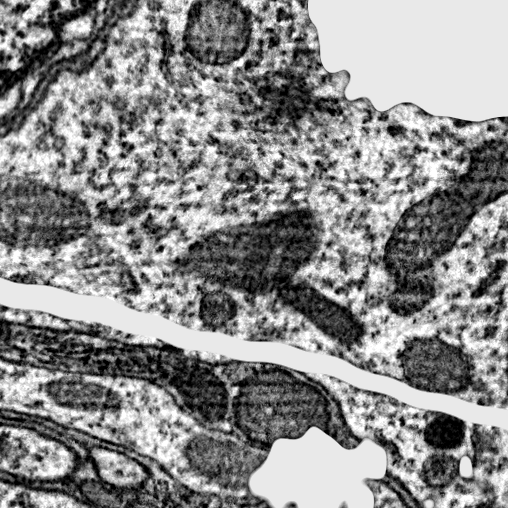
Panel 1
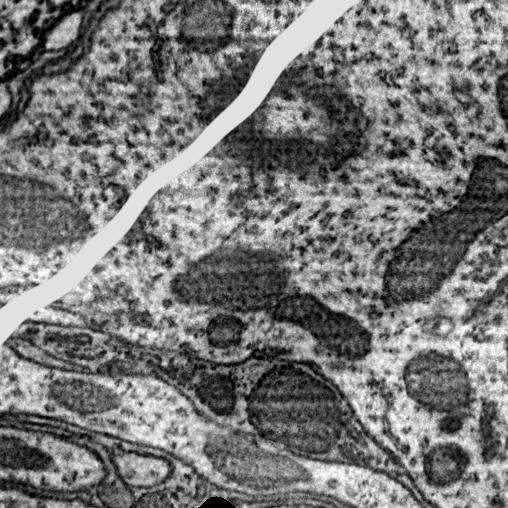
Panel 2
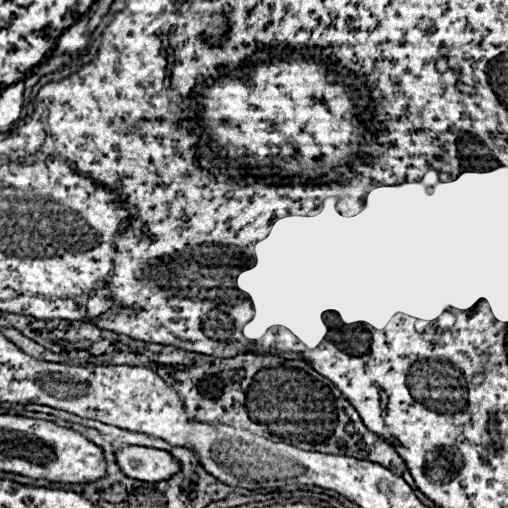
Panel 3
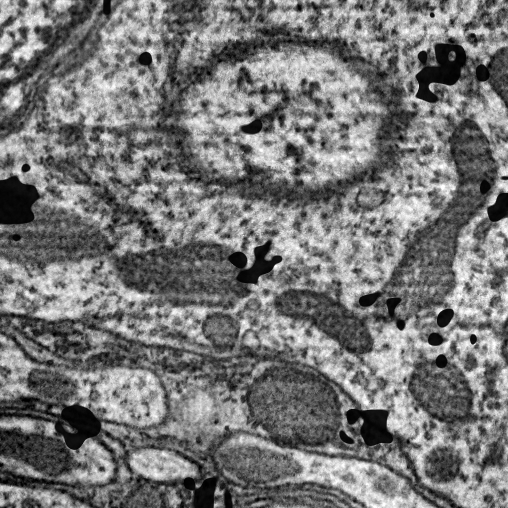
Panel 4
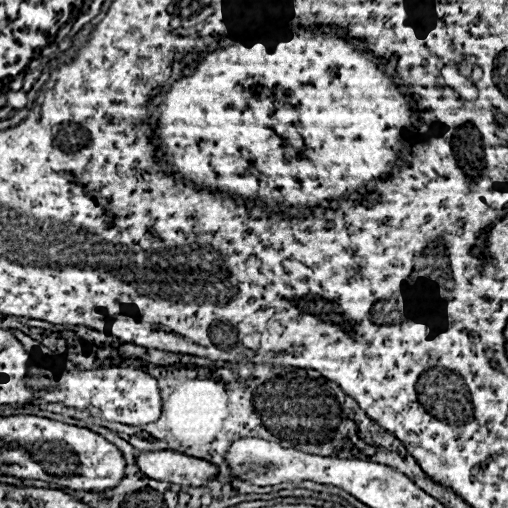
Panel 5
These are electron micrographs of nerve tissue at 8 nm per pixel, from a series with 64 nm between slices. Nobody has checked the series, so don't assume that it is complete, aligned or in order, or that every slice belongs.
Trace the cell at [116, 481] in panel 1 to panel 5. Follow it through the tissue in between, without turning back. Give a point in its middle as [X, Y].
[164, 466]

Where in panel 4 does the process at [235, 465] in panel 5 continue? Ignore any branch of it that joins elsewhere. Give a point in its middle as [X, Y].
[244, 459]

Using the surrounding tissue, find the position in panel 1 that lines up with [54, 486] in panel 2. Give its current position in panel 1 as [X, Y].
[40, 478]

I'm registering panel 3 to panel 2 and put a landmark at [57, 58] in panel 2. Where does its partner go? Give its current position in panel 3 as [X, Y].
[67, 68]

